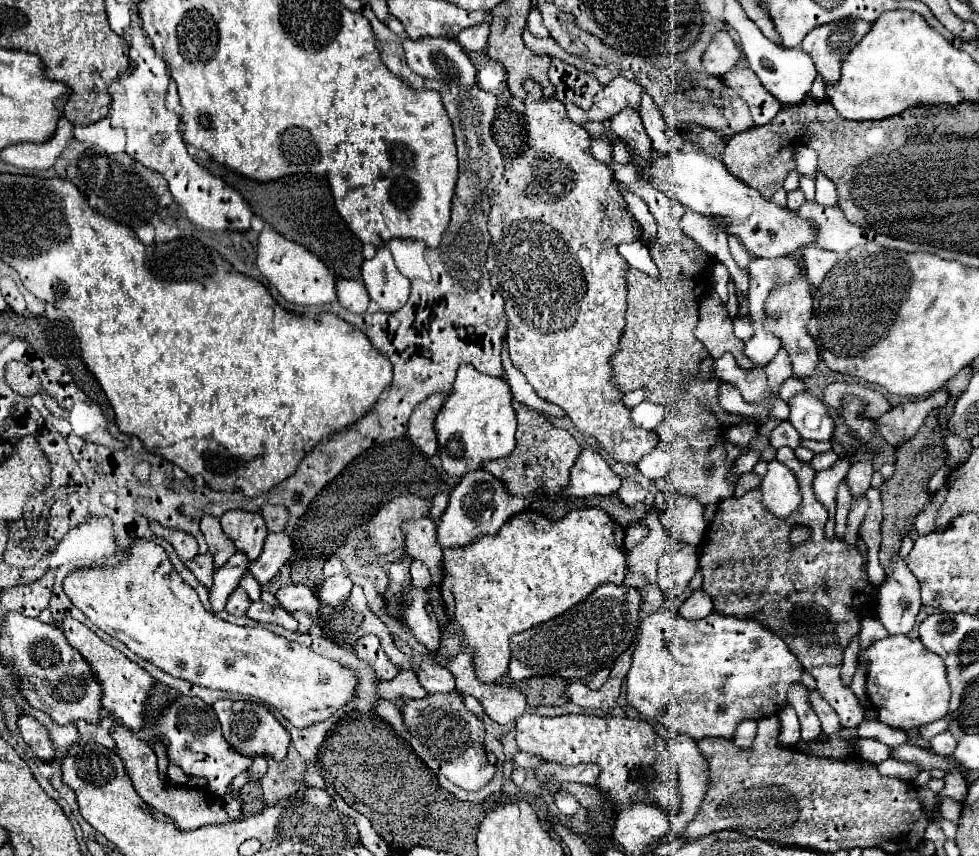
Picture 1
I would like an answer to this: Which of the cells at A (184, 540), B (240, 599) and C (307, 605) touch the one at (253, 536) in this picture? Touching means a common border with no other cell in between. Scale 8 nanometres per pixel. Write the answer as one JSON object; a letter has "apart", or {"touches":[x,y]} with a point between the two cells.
{"A":"apart","B":"apart","C":"apart"}

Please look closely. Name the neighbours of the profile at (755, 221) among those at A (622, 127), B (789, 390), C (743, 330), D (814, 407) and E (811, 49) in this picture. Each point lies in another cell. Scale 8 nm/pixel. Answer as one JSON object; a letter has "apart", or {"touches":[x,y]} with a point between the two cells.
{"A":{"touches":[648,165]},"B":"apart","C":"apart","D":"apart","E":"apart"}

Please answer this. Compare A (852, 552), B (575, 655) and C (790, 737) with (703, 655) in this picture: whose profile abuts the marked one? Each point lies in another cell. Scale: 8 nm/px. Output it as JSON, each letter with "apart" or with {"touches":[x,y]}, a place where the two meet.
{"A":{"touches":[767,629]},"B":{"touches":[636,631]},"C":{"touches":[796,716]}}

